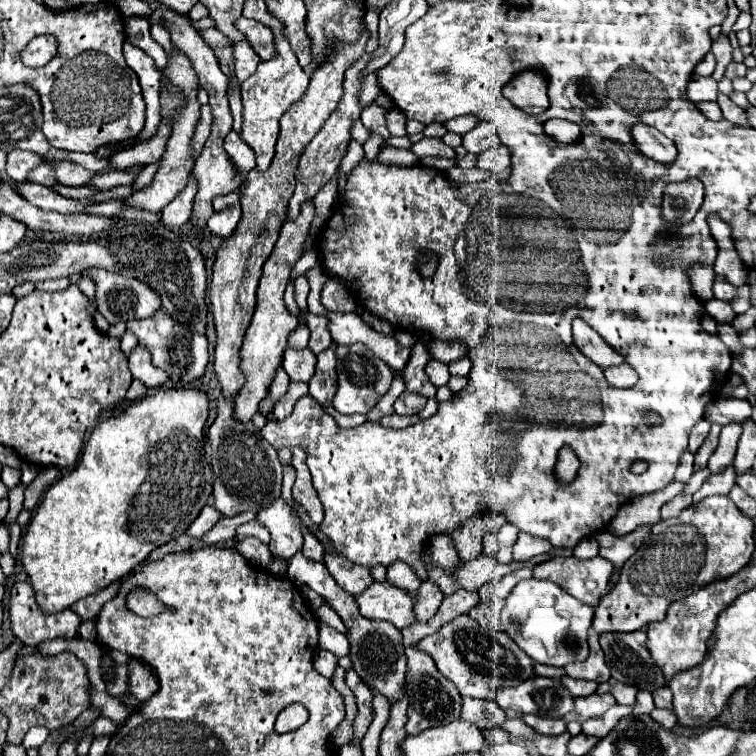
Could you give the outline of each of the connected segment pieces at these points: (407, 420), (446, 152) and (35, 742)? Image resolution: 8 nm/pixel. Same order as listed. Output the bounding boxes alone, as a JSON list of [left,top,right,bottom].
[[379,413,419,429],[411,137,455,159],[23,727,49,749]]

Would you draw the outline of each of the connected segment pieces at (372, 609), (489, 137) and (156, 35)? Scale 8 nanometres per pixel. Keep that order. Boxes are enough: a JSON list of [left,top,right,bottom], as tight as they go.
[[355,581,415,629],[463,121,499,153],[151,25,173,53]]

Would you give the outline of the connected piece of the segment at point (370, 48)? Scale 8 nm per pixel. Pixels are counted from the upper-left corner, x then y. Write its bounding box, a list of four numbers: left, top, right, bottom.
[287,9,377,219]

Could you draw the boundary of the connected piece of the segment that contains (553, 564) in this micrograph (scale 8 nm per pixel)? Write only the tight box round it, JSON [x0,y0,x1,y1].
[535,557,613,605]

